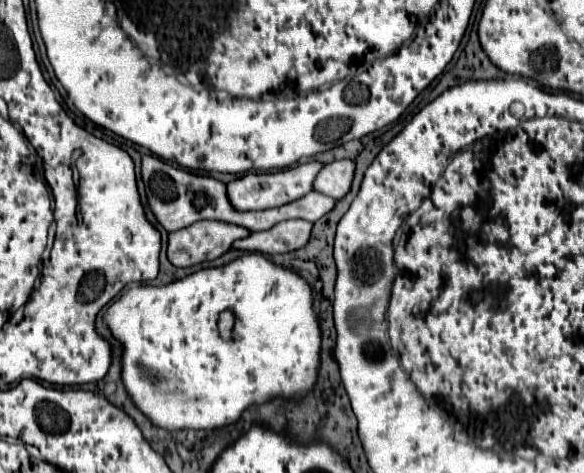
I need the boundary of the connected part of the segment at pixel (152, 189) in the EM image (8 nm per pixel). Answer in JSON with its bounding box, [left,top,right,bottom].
[142,156,336,232]

